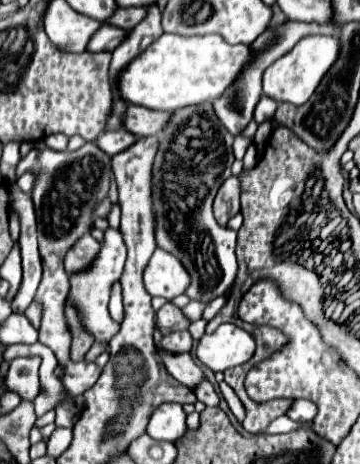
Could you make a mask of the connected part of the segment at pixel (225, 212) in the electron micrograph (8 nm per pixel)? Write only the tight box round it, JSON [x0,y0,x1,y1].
[213,177,241,227]

